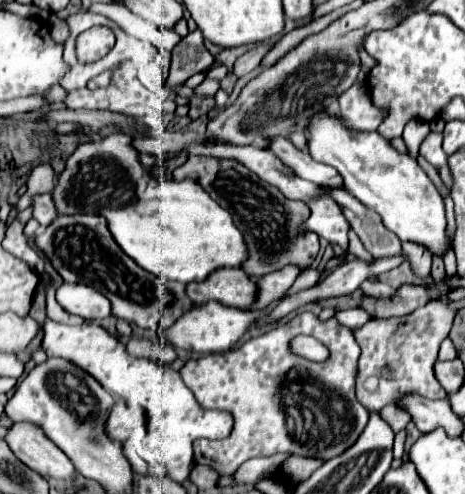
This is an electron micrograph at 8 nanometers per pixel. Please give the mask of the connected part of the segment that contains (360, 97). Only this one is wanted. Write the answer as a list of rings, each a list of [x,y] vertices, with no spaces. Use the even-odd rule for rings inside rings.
[[[353,84],[343,98],[339,98],[341,104],[341,118],[347,128],[355,130],[377,130],[377,124],[383,120],[383,112],[371,104],[369,90],[361,88],[359,84]]]

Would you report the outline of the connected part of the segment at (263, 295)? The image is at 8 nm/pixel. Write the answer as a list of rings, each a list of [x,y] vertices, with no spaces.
[[[289,264],[277,272],[271,272],[267,276],[263,276],[257,286],[259,286],[259,296],[257,296],[257,302],[253,304],[253,310],[257,308],[265,308],[267,304],[271,304],[273,300],[281,298],[289,288],[291,284],[295,282],[295,278],[301,274],[301,270],[295,266],[295,264]]]

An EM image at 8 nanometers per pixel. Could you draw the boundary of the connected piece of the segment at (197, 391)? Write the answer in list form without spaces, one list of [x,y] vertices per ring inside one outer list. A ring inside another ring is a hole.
[[[301,312],[287,324],[273,328],[261,336],[249,338],[243,344],[235,346],[231,352],[209,354],[197,360],[187,360],[179,370],[185,386],[195,394],[197,402],[207,410],[225,410],[233,414],[233,430],[223,440],[195,440],[195,464],[207,464],[219,474],[233,474],[245,460],[257,456],[273,456],[273,454],[289,454],[289,456],[305,456],[319,458],[323,462],[343,454],[351,448],[367,426],[369,412],[355,398],[355,380],[357,380],[357,360],[359,360],[359,344],[353,336],[353,330],[339,324],[337,318],[319,320],[313,312]],[[299,336],[313,336],[321,344],[329,348],[329,358],[325,362],[311,362],[299,358],[289,350],[289,342]]]

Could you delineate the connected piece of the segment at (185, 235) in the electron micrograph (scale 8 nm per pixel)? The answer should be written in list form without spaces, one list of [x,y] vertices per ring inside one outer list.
[[[115,132],[101,142],[81,144],[69,156],[53,200],[61,214],[107,216],[121,250],[161,280],[203,282],[219,268],[241,268],[249,258],[247,242],[231,214],[193,180],[159,182],[153,178],[141,168],[127,134]]]

